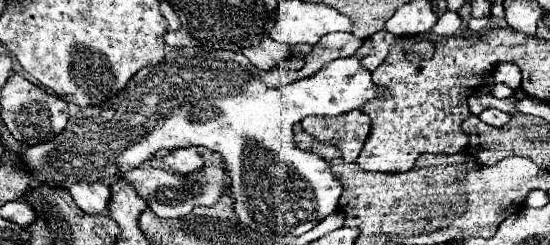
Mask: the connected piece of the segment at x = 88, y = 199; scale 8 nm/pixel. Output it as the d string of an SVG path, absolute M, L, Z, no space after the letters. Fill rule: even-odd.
M75 183L69 189L73 201L79 209L89 215L103 215L107 213L107 205L111 199L111 187L105 183Z

